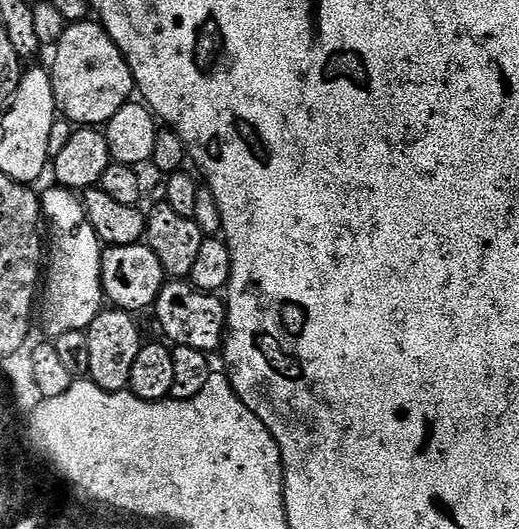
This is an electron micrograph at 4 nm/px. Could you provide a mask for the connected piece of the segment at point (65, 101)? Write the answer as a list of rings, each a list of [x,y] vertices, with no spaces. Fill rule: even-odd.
[[[97,21],[68,24],[52,48],[53,92],[58,112],[73,125],[104,125],[134,94],[133,74],[123,53]]]

